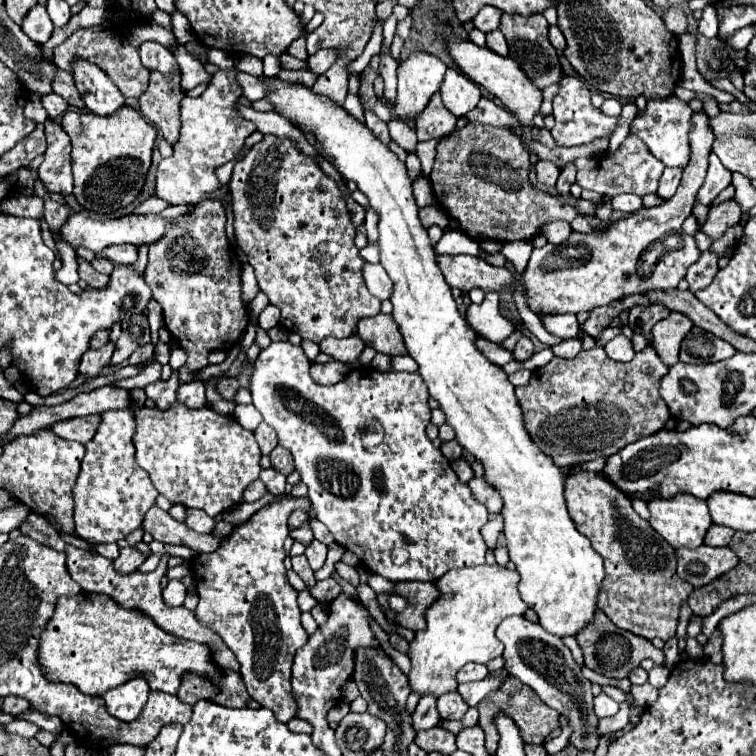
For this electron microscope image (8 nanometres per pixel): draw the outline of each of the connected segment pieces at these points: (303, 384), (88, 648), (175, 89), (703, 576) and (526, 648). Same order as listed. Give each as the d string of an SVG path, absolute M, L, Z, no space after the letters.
M279 341L279 343L271 343L267 349L263 349L259 353L257 361L253 363L251 395L253 395L253 405L263 415L263 421L269 423L277 431L279 445L283 445L285 449L291 451L293 461L295 461L295 469L301 473L301 481L309 487L307 497L309 497L313 509L317 511L317 519L323 525L327 525L327 529L333 533L335 541L341 547L355 553L361 559L361 563L365 563L369 569L373 569L375 573L379 573L381 577L385 577L389 581L437 581L449 569L485 565L487 545L483 541L481 527L487 523L489 513L479 501L475 501L469 485L465 485L457 479L455 471L449 465L449 459L439 449L433 447L431 439L425 433L425 427L431 421L431 409L427 403L429 391L427 391L427 385L419 373L397 373L397 371L379 373L371 367L357 367L347 375L347 379L339 381L337 385L323 387L311 379L309 359L303 355L301 347L291 345L289 341Z
M81 593L57 599L55 613L39 637L37 661L49 681L71 683L85 695L103 695L105 691L135 677L147 679L149 687L155 691L175 695L183 673L195 671L217 679L221 693L215 697L215 703L223 707L259 707L247 695L247 689L237 673L219 673L213 659L209 659L209 649L205 645L165 633L151 617L139 611L127 611L107 595L99 593Z
M151 71L149 87L139 97L139 111L153 123L167 143L179 139L179 103L185 97L181 87L181 73L159 73Z
M701 545L697 549L677 549L677 573L693 587L703 587L737 567L739 557L729 547Z
M507 617L497 627L497 637L505 645L505 671L523 683L527 683L545 705L557 709L559 713L569 717L569 725L573 727L571 743L583 751L595 751L599 745L597 737L597 721L593 713L593 693L591 683L581 675L581 667L573 661L571 651L563 645L557 635L543 631L539 623L531 623L525 617Z

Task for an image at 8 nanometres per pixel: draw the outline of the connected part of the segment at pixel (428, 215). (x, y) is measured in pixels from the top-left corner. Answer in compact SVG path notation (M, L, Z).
M429 205L425 209L419 211L419 219L423 223L425 229L429 229L431 225L439 225L439 227L447 227L447 217L435 207L435 205Z

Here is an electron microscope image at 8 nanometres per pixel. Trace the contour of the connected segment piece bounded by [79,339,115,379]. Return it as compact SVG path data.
M109 339L101 349L89 349L89 351L85 351L85 355L81 359L81 365L79 365L79 373L85 375L87 379L95 379L101 373L101 369L109 365L113 349L115 349L115 345Z

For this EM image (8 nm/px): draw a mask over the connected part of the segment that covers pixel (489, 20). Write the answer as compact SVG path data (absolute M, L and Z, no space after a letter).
M487 5L477 13L477 17L473 19L473 25L475 25L475 29L489 33L489 31L495 31L499 27L499 19L501 19L501 11L497 7Z

